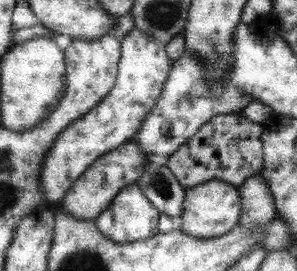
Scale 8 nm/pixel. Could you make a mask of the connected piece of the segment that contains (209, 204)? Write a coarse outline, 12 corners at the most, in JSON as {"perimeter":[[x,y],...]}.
{"perimeter":[[213,179],[185,189],[177,230],[201,240],[238,226],[238,187]]}

